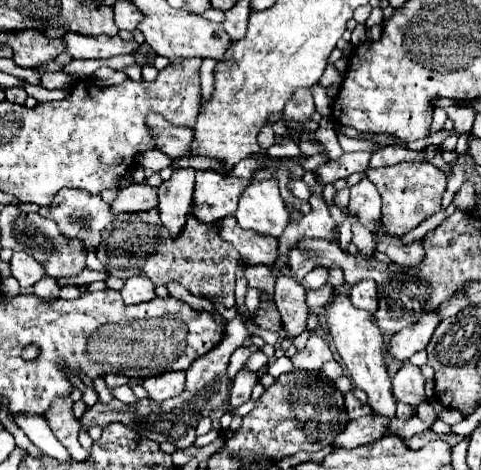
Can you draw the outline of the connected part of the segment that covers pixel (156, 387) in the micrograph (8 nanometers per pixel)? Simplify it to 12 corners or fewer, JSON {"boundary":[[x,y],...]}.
{"boundary":[[163,373],[143,381],[153,401],[185,389],[185,373]]}

